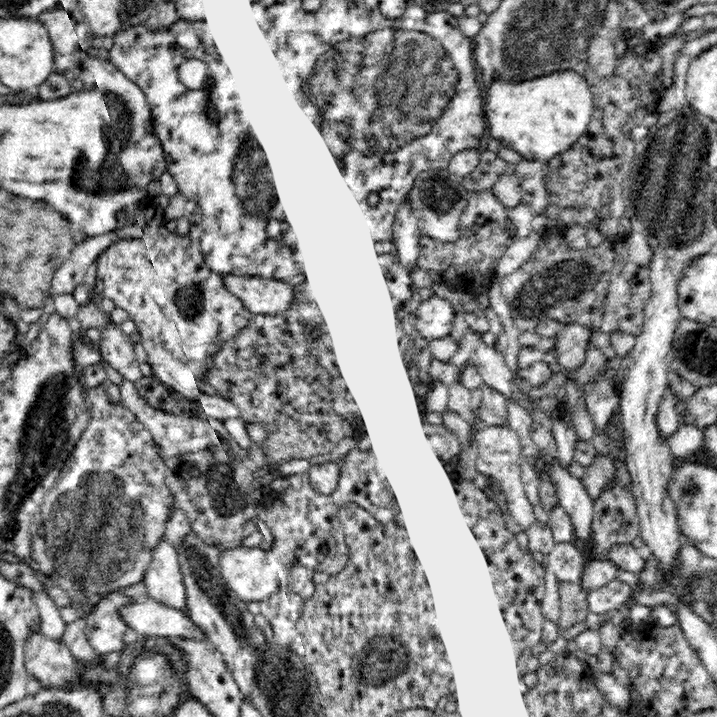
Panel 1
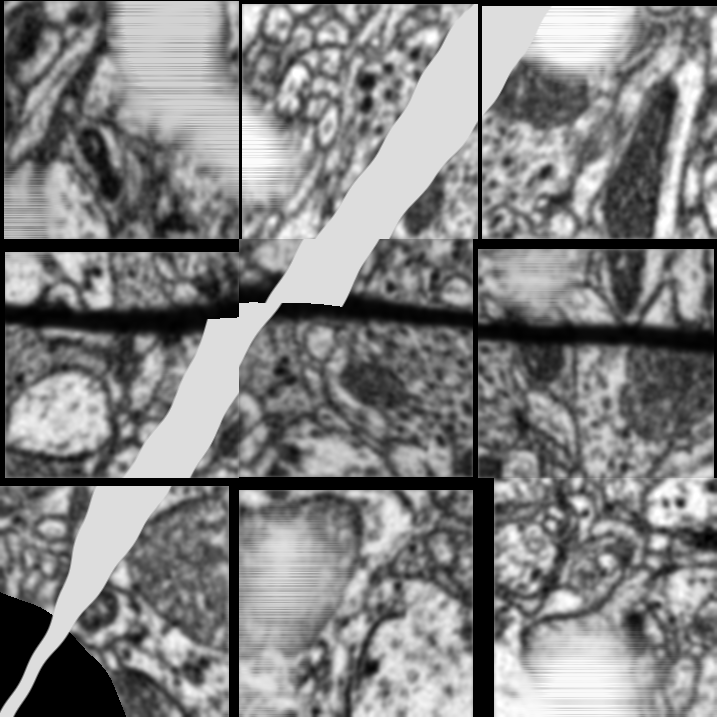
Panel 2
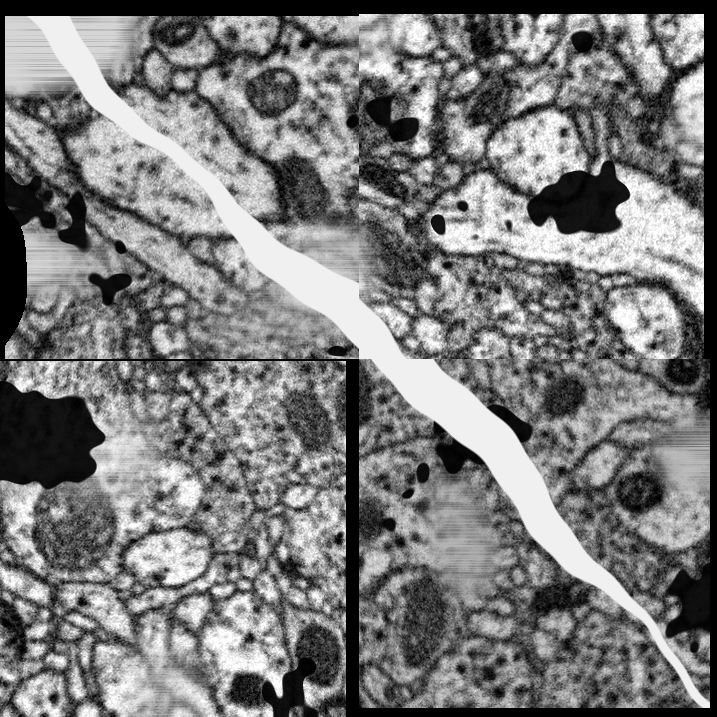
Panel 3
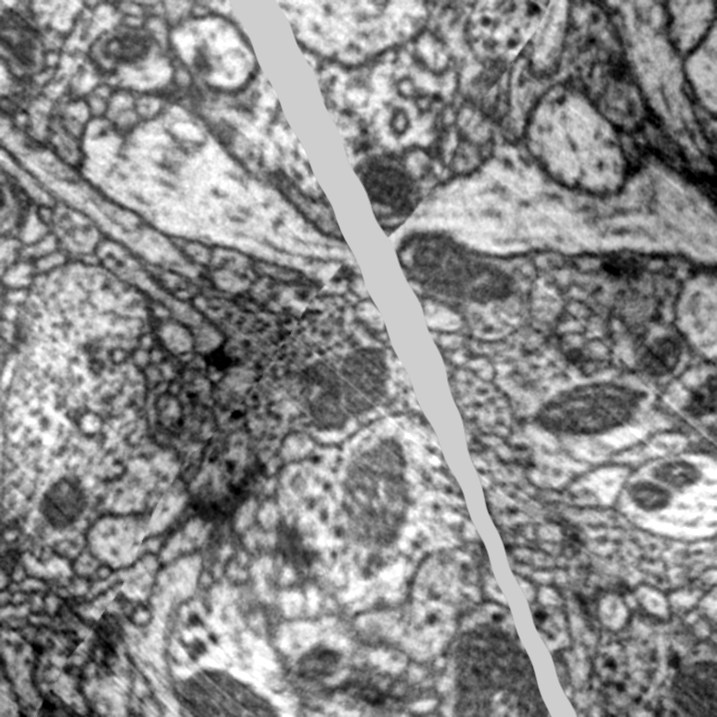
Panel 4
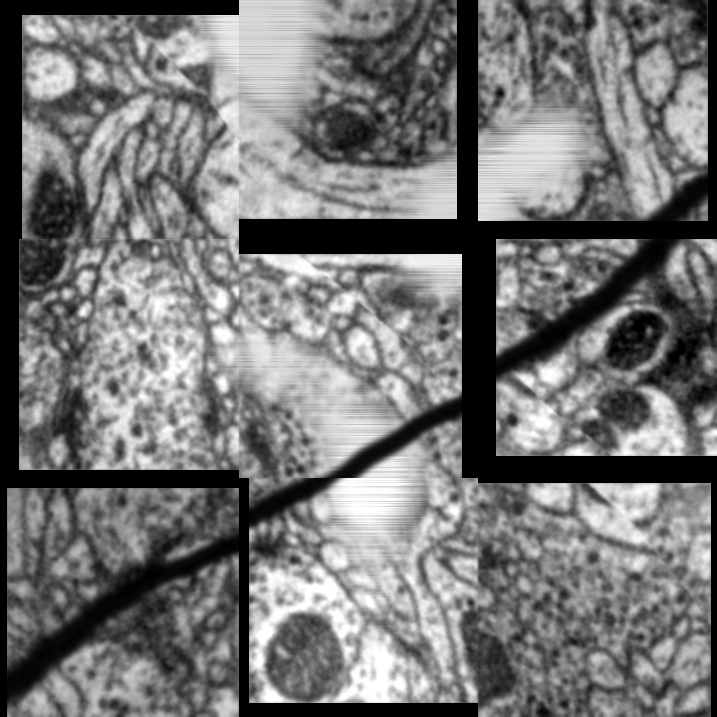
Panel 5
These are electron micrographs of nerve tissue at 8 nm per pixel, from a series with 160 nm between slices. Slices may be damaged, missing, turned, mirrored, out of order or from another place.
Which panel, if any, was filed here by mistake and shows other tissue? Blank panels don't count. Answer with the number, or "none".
none

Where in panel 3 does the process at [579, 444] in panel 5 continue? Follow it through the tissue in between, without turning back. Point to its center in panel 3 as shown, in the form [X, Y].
[599, 468]

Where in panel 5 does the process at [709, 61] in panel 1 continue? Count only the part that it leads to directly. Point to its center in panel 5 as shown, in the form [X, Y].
[701, 122]

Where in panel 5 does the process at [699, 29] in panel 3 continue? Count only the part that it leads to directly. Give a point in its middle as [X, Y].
[656, 72]

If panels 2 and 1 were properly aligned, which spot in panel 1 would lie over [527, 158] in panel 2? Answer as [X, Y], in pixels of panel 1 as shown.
[359, 608]

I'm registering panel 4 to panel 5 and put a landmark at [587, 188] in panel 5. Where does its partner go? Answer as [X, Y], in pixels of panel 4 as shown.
[635, 166]

